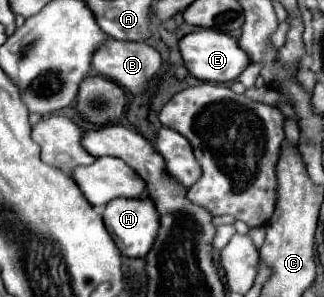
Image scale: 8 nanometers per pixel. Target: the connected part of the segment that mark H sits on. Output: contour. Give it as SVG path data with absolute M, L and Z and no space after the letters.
M115 198L103 210L103 224L123 256L145 258L159 228L149 198Z

